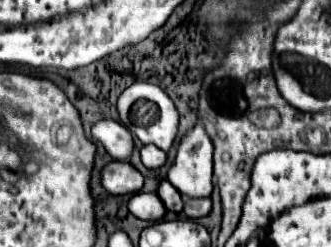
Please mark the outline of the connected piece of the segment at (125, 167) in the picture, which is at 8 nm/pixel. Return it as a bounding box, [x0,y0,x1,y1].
[103,161,145,195]

